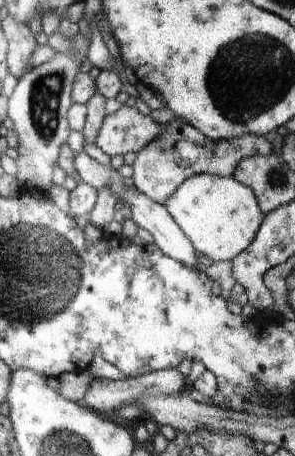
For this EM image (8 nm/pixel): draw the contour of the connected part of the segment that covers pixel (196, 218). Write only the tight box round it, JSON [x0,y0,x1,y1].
[164,174,265,262]

